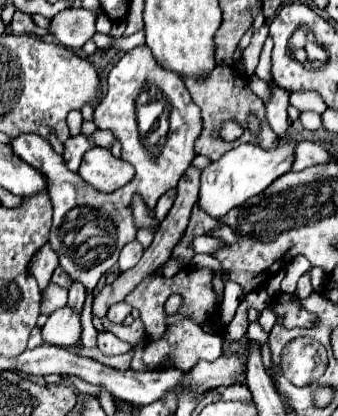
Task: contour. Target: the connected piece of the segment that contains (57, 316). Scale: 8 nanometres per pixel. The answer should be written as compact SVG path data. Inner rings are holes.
M71 307L57 309L53 315L49 315L43 327L43 339L49 345L69 347L75 345L79 337L81 337L81 313Z

